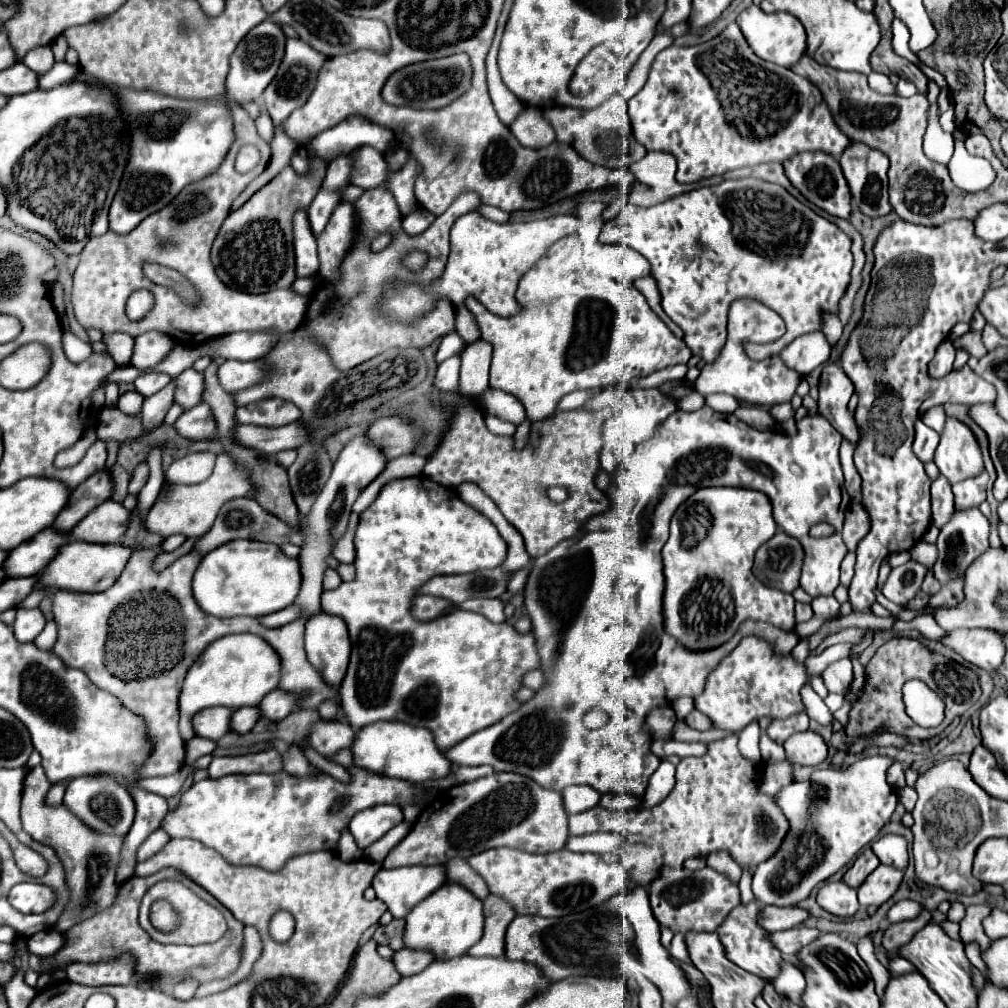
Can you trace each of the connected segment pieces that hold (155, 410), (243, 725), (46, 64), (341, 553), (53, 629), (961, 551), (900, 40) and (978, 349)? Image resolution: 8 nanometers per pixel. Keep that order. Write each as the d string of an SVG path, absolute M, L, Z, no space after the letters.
M171 381L159 393L145 399L145 403L143 403L143 425L145 425L145 429L153 431L157 425L161 425L165 413L173 405L173 395L175 395L175 381Z
M245 707L245 709L237 709L231 717L231 729L235 733L249 733L255 723L261 719L261 711L259 707Z
M45 45L45 49L31 49L27 53L27 57L23 59L23 63L33 69L35 73L43 75L53 67L53 53L51 53L51 45Z
M355 512L350 514L347 531L343 533L343 537L333 545L333 557L339 563L353 563L355 561L355 545L353 545L353 537L355 537L355 529L359 523L359 515Z
M47 621L45 629L35 639L35 645L39 649L51 649L55 645L55 641L57 641L57 623L55 621Z
M967 509L967 511L955 511L953 519L943 525L939 539L937 539L937 561L933 565L933 577L945 585L947 581L953 581L961 575L965 575L967 567L981 555L985 553L985 549L989 549L989 521L987 517L979 511L979 509Z
M895 19L893 21L893 49L901 55L901 57L909 57L909 61L917 63L917 55L909 49L909 29L903 21Z
M977 331L963 335L963 337L957 341L957 345L965 347L973 357L983 357L983 355L987 353L987 349L985 348L982 338Z

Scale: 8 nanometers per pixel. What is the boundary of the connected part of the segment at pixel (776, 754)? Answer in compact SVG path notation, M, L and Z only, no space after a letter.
M763 717L759 721L759 727L761 727L759 749L761 749L761 757L763 757L763 763L765 763L765 765L779 763L779 761L785 759L785 749L783 749L783 745L771 741L769 735L767 735L767 727L769 727L771 722L772 720L769 717Z

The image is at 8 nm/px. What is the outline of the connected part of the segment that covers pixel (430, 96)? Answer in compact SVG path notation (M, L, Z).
M459 53L443 59L431 59L407 65L405 69L397 69L397 73L391 73L387 83L381 89L381 97L389 105L405 105L413 109L441 109L461 97L469 89L471 83L471 65L469 57Z

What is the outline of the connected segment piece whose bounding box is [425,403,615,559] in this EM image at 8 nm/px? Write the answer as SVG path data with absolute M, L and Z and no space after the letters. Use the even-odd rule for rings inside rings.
M467 403L457 409L443 443L429 457L425 477L445 485L445 489L457 489L457 485L465 481L479 485L495 501L505 519L523 535L527 553L535 559L559 541L573 537L581 529L583 521L609 509L611 503L607 495L595 487L595 475L599 471L599 453L603 449L601 427L613 411L615 407L591 413L579 409L555 413L549 419L533 423L529 445L523 451L516 451L511 437L489 433L481 409ZM571 461L573 465L567 465ZM550 486L567 487L568 499L563 503L547 503L549 499L545 491Z

